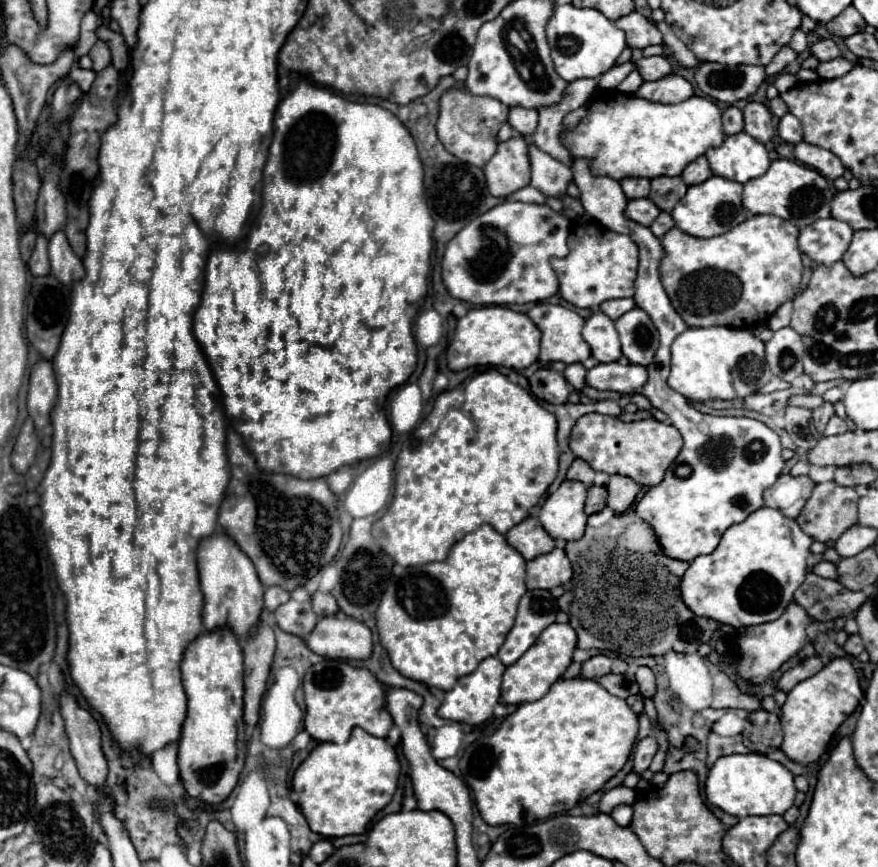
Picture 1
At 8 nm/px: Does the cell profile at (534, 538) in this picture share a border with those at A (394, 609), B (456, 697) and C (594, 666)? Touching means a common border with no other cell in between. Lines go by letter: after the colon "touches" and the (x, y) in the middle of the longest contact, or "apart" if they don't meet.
A: touches (514, 548)
B: apart
C: apart

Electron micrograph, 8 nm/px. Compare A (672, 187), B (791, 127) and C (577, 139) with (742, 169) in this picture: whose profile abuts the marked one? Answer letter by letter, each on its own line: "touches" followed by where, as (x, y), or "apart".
A: apart
B: apart
C: touches (715, 146)

